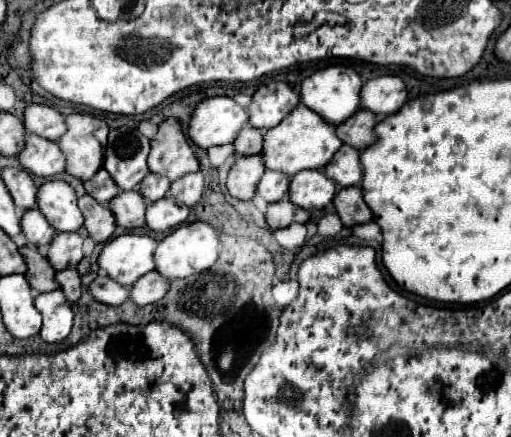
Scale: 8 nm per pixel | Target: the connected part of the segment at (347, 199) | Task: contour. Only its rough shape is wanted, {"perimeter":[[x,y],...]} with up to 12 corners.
{"perimeter":[[358,187],[338,189],[334,209],[346,227],[372,221]]}

